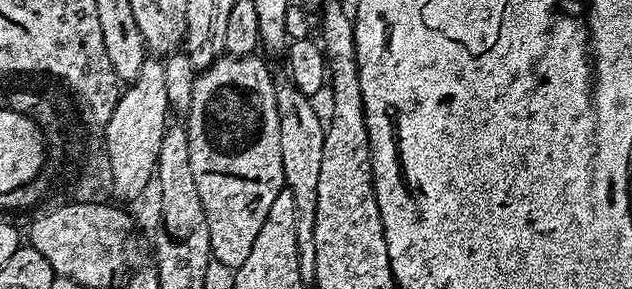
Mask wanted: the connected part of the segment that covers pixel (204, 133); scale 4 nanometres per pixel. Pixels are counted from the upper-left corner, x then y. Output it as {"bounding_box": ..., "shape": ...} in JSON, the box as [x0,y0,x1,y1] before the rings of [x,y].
{"bounding_box":[184,55,284,270],"shape":[[[223,55],[208,68],[195,75],[192,86],[190,111],[185,113],[184,123],[188,134],[188,154],[192,154],[192,175],[196,177],[196,190],[200,190],[200,202],[204,202],[204,214],[208,218],[208,238],[212,238],[211,257],[229,270],[244,266],[264,218],[284,187],[284,166],[280,162],[280,118],[274,93],[275,77],[270,77],[266,64],[257,55]]]}

